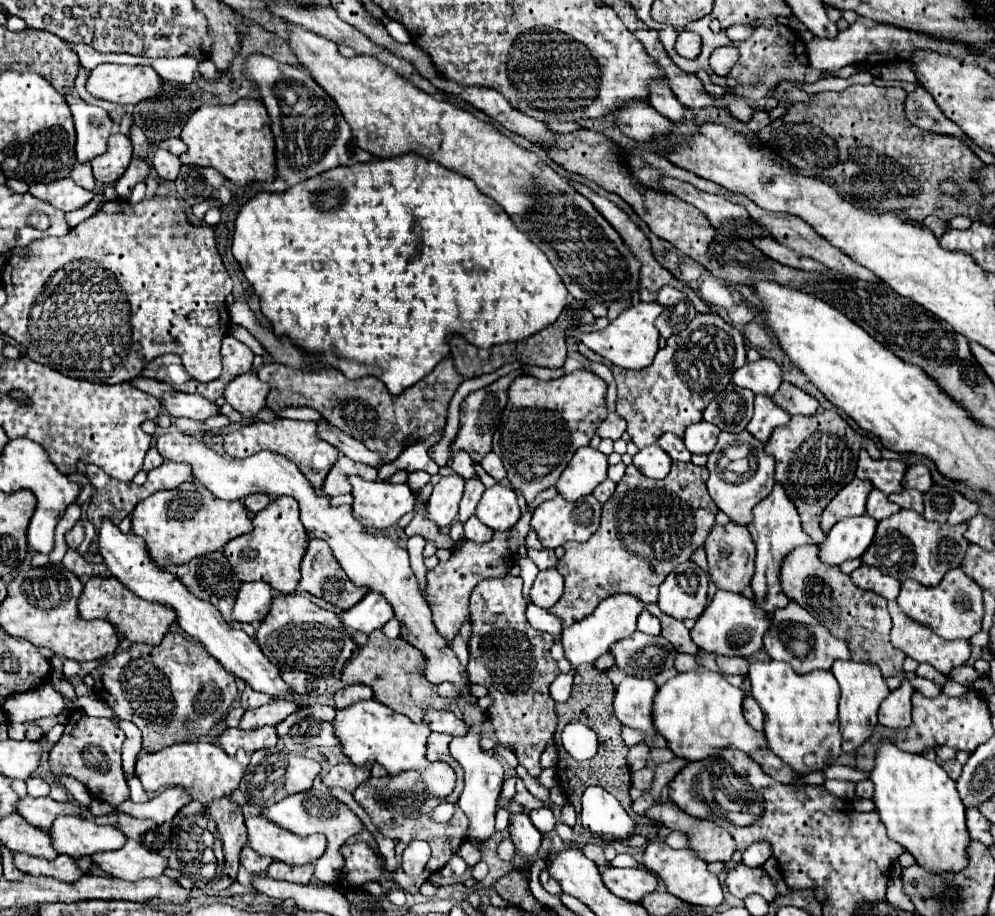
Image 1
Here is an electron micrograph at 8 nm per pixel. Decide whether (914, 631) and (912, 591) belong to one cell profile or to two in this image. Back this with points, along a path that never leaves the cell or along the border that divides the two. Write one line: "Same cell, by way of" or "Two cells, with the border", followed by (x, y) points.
Two cells, with the border (896, 600), (899, 608), (909, 618), (921, 622), (921, 624), (926, 624), (941, 638), (945, 640), (965, 639), (969, 641)

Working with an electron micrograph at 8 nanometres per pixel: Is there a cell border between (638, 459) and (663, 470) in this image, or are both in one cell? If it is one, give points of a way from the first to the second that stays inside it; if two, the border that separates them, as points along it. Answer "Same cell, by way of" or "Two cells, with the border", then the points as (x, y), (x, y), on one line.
Same cell, by way of (651, 464)

